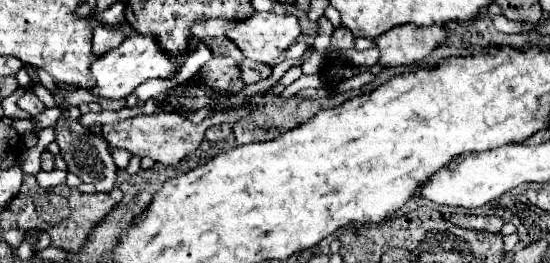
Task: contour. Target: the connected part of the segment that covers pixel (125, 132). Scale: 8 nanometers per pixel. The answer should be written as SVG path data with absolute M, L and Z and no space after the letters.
M270 89L258 92L247 103L231 109L229 112L218 111L218 113L206 117L200 122L200 125L194 125L188 119L184 119L180 115L172 115L172 113L138 115L134 119L126 119L126 121L120 121L120 123L102 125L102 135L104 135L104 139L108 141L110 147L122 147L122 149L128 149L130 153L134 153L138 157L150 157L150 159L154 159L158 163L164 163L164 165L178 165L188 153L192 153L200 147L200 143L204 141L205 131L210 126L224 122L235 123L242 117L249 115L254 107L265 105L273 98L274 95L270 93Z

